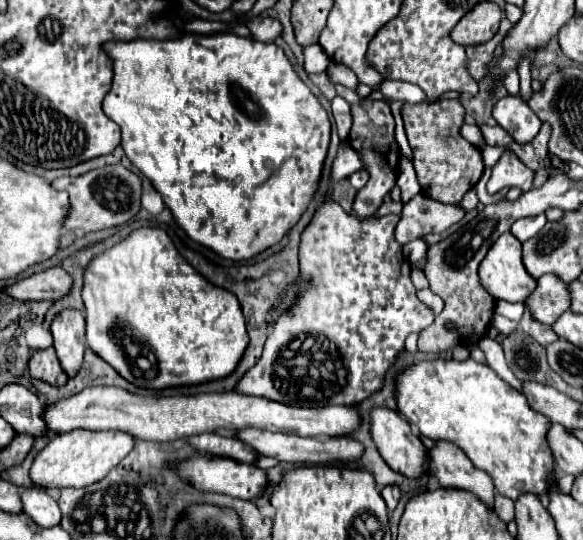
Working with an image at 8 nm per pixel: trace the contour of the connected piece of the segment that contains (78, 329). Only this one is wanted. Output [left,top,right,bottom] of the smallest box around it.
[51,310,85,378]

